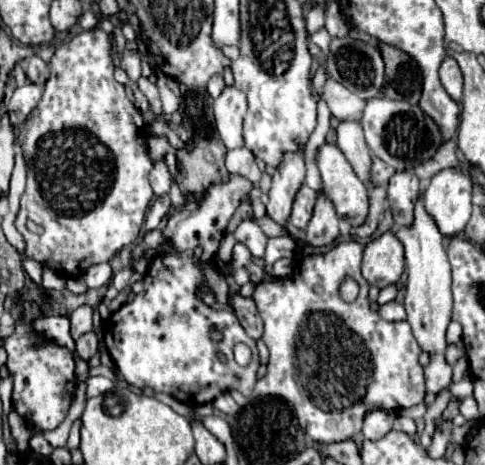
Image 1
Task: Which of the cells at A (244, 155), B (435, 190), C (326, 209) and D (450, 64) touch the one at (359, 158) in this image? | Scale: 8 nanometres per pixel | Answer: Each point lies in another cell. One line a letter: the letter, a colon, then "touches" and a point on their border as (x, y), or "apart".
A: apart
B: apart
C: apart
D: apart

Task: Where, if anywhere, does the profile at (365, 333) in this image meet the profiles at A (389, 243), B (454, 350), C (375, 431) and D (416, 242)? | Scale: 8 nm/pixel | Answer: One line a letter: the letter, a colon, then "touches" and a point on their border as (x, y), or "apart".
A: touches (360, 269)
B: apart
C: touches (373, 410)
D: touches (413, 335)

